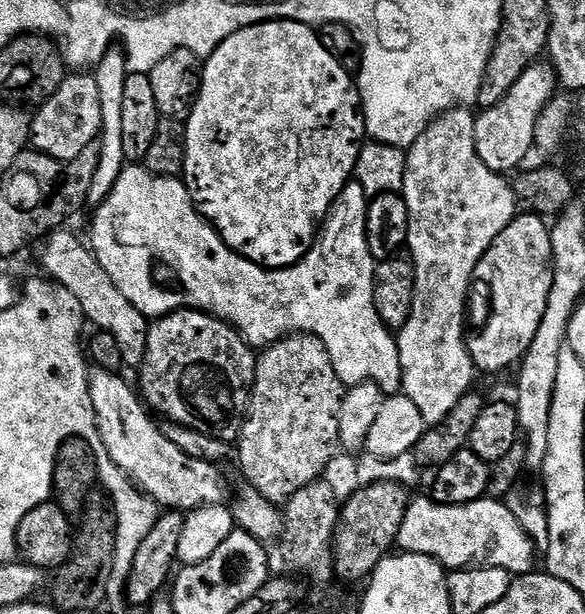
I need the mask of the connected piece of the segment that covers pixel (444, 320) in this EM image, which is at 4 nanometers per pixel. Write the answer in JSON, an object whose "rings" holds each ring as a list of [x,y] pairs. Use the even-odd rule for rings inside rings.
{"rings":[[[467,108],[446,110],[417,136],[417,140],[406,151],[404,186],[401,191],[409,208],[409,232],[406,249],[415,265],[415,291],[413,308],[409,320],[398,331],[399,355],[403,369],[402,393],[406,394],[421,412],[428,427],[439,426],[453,412],[457,400],[461,400],[472,389],[471,381],[477,377],[475,362],[467,351],[468,335],[465,323],[469,318],[469,295],[473,285],[475,269],[485,252],[505,232],[517,213],[515,188],[502,174],[493,172],[477,156],[475,147],[474,113]]]}

